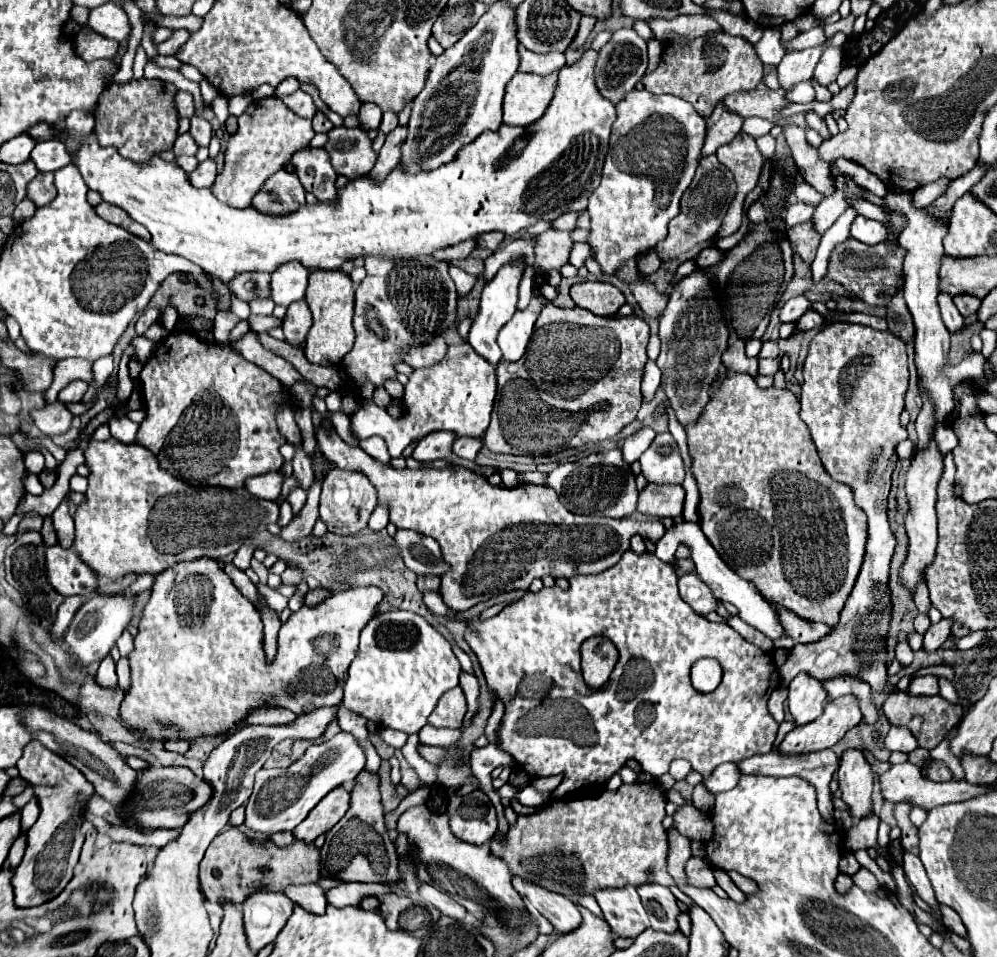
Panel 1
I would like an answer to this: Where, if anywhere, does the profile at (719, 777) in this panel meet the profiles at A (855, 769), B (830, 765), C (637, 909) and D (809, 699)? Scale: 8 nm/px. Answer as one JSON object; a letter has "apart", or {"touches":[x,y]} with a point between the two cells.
{"A":"apart","B":{"touches":[738,768]},"C":"apart","D":"apart"}

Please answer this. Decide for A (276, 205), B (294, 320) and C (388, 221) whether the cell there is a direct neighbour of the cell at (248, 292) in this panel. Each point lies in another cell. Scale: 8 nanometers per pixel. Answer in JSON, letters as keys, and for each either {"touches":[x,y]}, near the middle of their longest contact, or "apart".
{"A":"apart","B":"apart","C":{"touches":[248,271]}}

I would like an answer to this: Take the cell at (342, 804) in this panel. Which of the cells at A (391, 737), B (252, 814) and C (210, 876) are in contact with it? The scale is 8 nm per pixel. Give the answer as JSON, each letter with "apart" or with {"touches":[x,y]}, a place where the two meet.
{"A":"apart","B":{"touches":[319,801]},"C":{"touches":[304,841]}}

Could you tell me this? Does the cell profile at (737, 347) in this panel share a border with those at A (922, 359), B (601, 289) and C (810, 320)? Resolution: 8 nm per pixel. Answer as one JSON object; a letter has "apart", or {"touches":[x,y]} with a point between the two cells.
{"A":"apart","B":"apart","C":"apart"}

